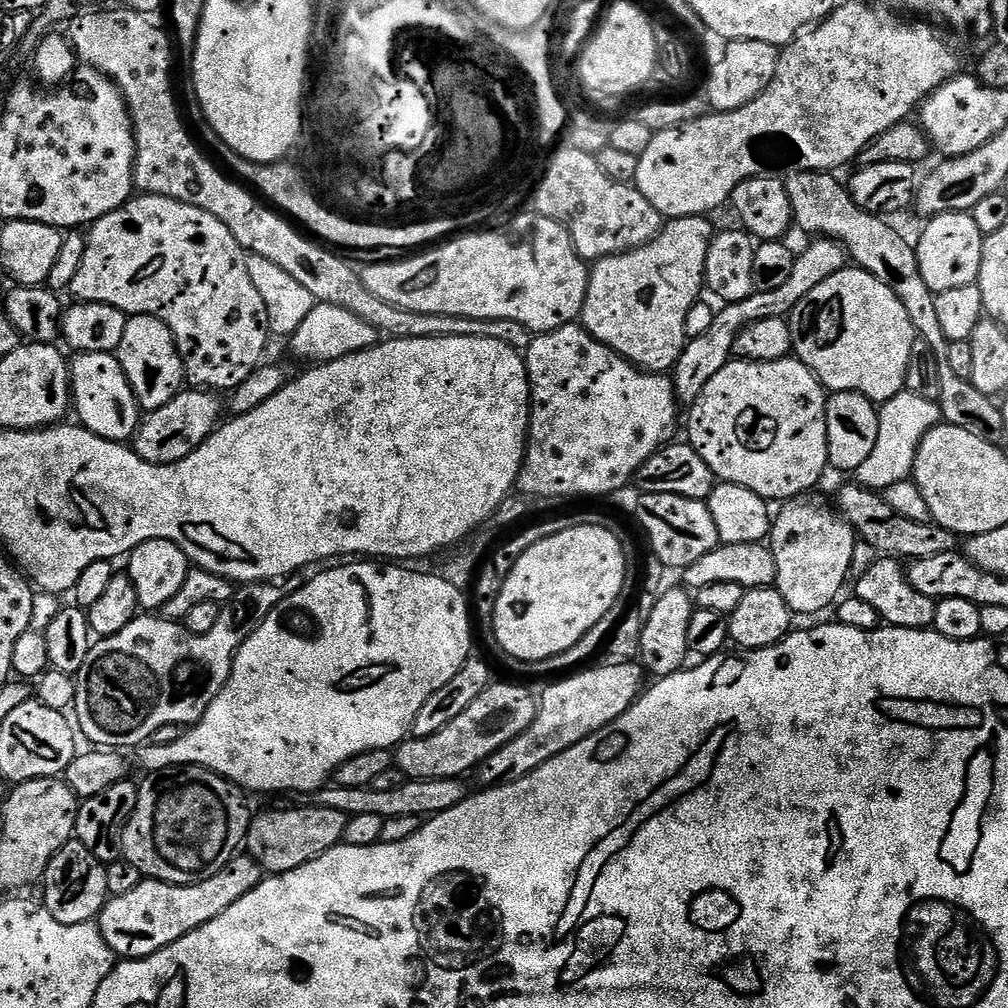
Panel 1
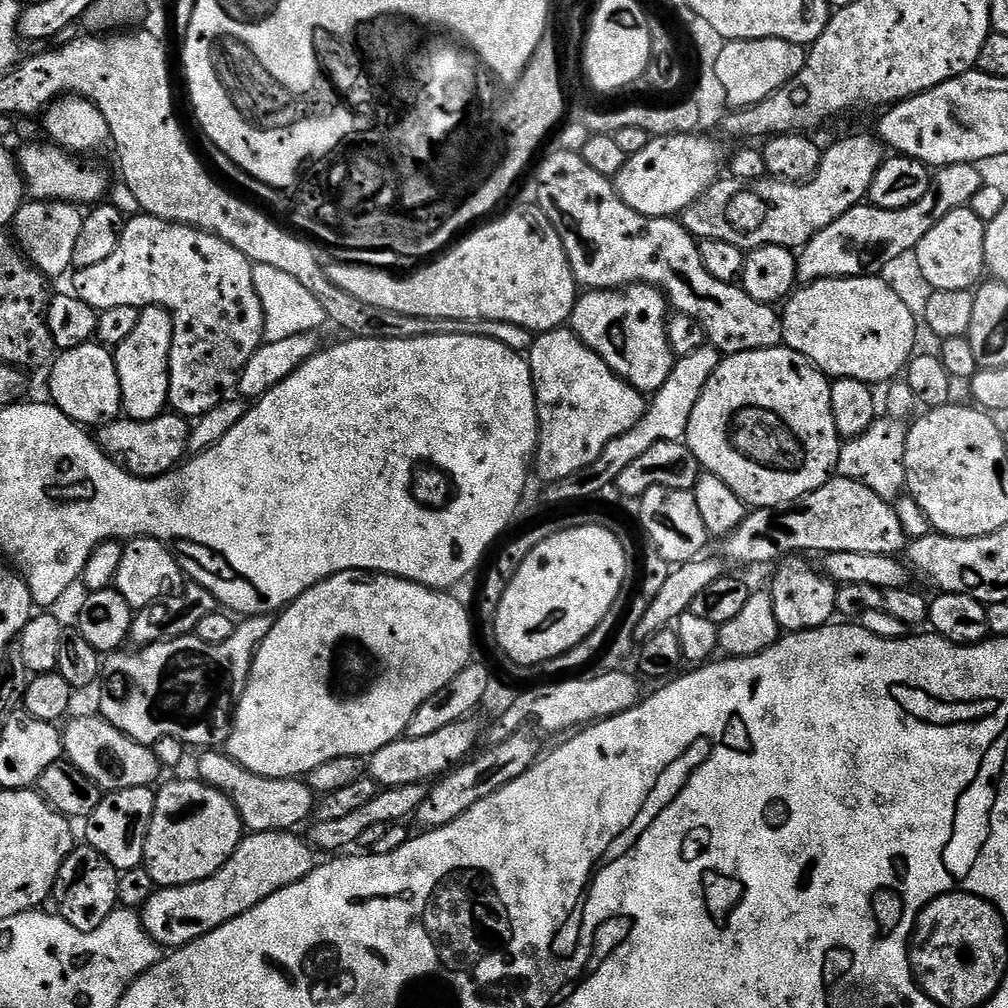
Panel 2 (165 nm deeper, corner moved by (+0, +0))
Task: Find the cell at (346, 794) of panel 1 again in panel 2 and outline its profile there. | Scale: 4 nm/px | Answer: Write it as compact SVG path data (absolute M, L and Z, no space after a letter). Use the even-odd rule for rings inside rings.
M204 750L199 753L200 761L196 768L199 779L211 788L217 788L226 798L230 798L232 805L238 810L240 820L249 833L253 832L287 832L299 829L299 824L303 820L311 821L316 810L316 793L310 790L310 786L303 779L287 776L286 778L270 778L269 776L259 776L250 770L246 770L237 760L220 750Z

